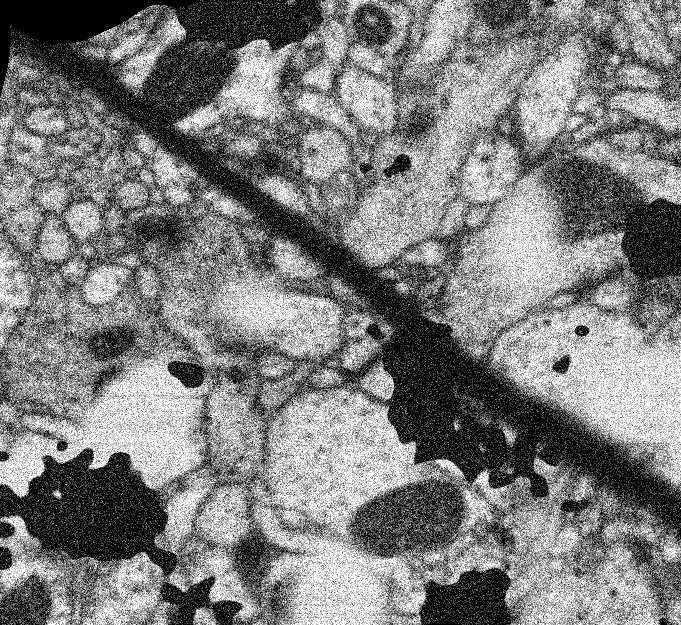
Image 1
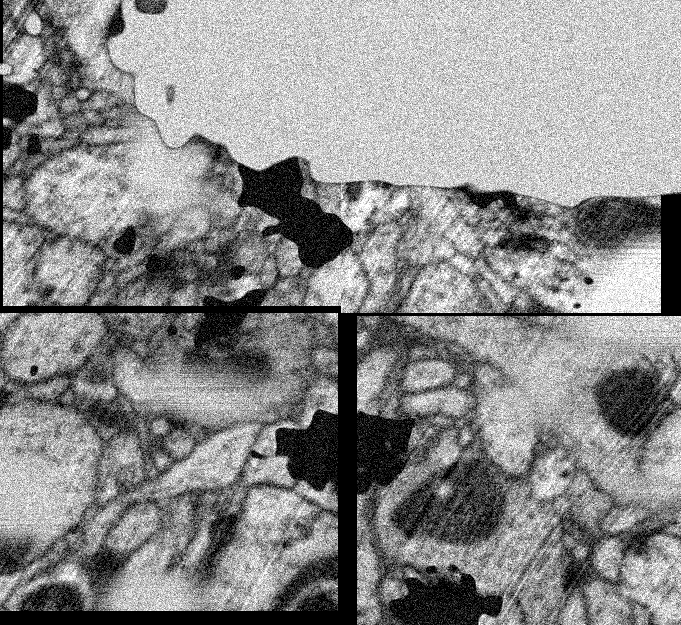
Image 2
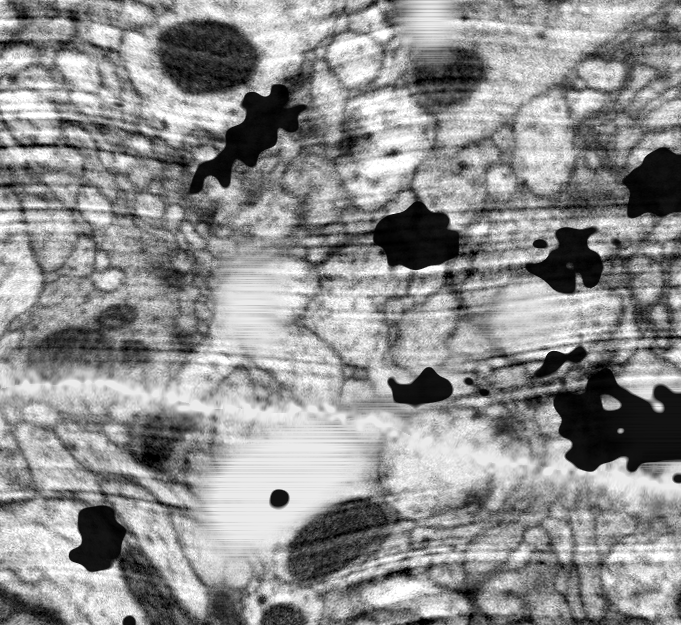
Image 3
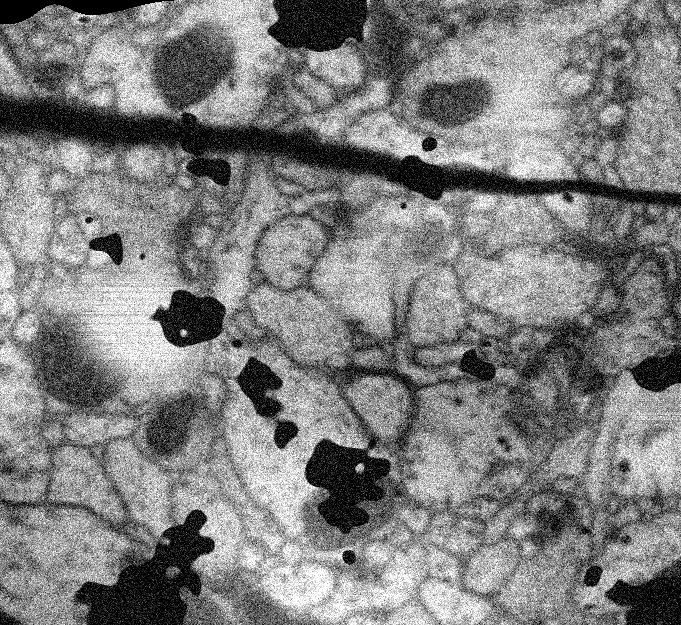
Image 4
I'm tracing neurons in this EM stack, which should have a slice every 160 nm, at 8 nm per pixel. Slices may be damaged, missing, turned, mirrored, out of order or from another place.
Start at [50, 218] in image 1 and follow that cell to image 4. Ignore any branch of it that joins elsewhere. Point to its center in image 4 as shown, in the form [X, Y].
[66, 244]

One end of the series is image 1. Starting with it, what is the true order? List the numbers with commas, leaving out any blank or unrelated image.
1, 2, 3, 4

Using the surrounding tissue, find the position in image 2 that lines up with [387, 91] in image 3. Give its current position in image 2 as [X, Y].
[680, 400]

